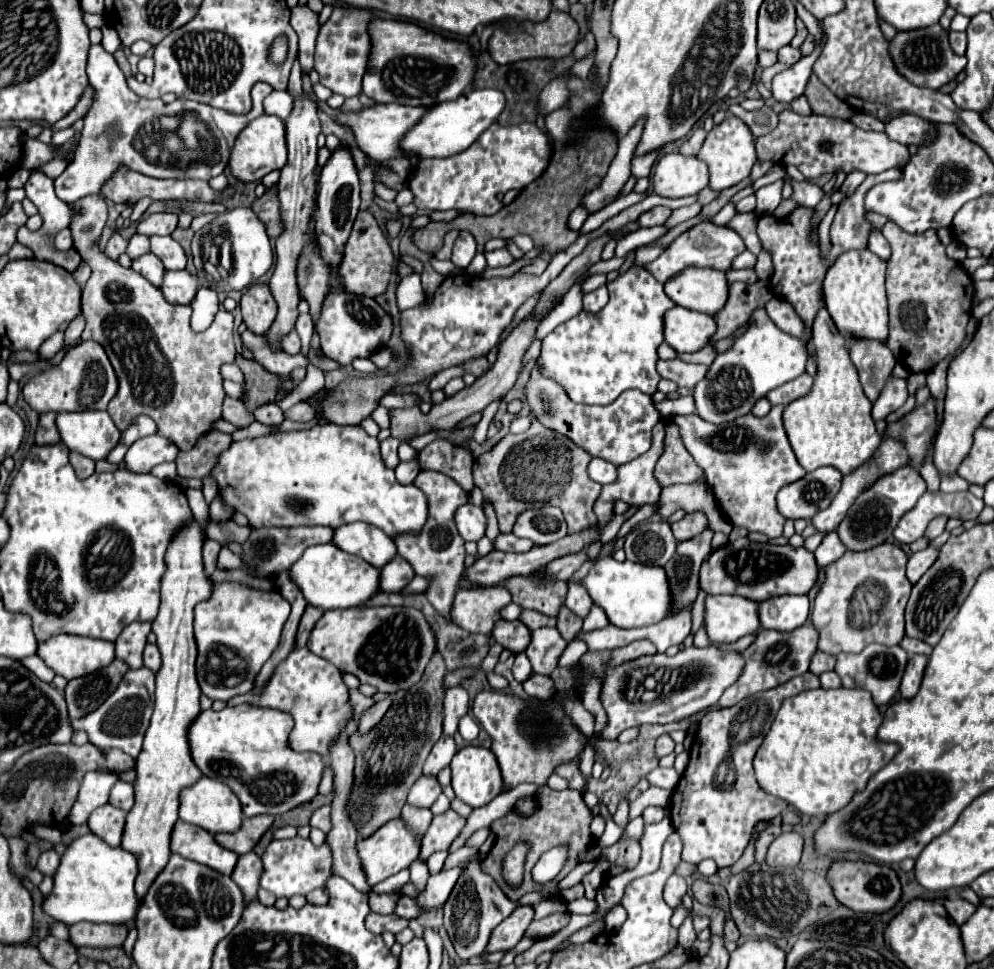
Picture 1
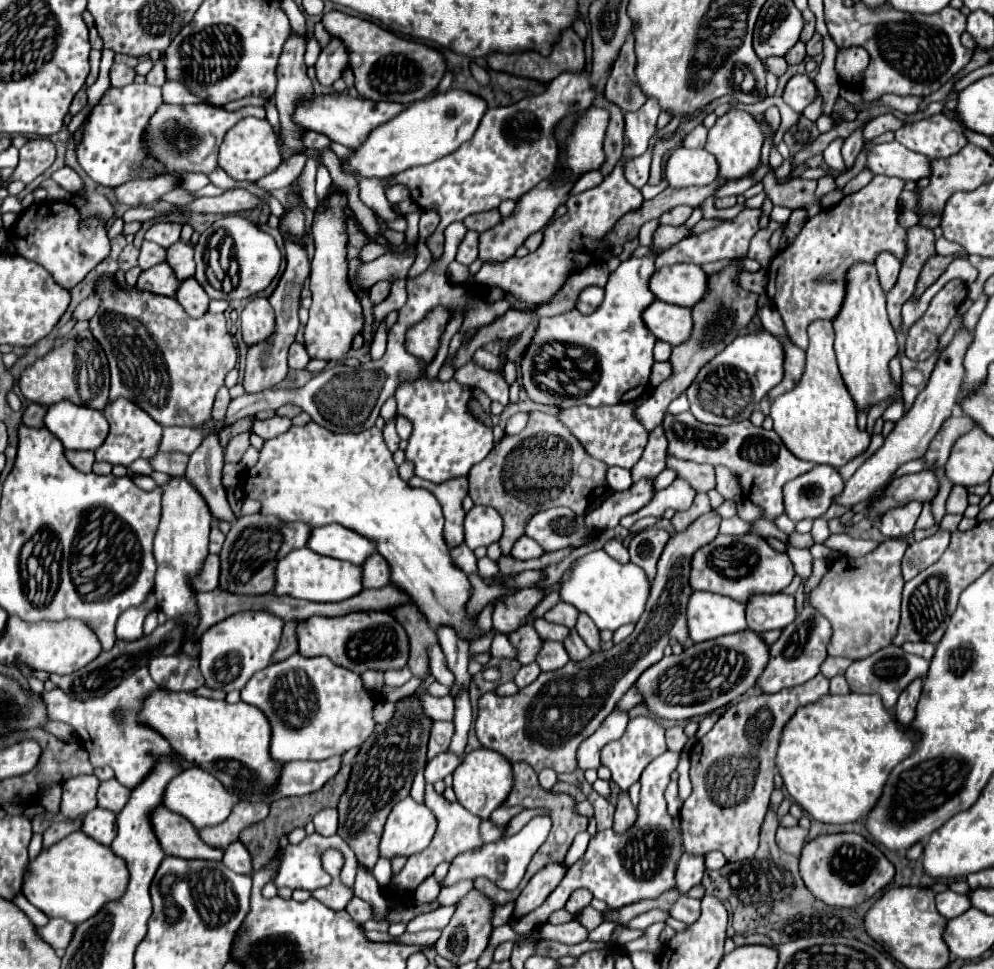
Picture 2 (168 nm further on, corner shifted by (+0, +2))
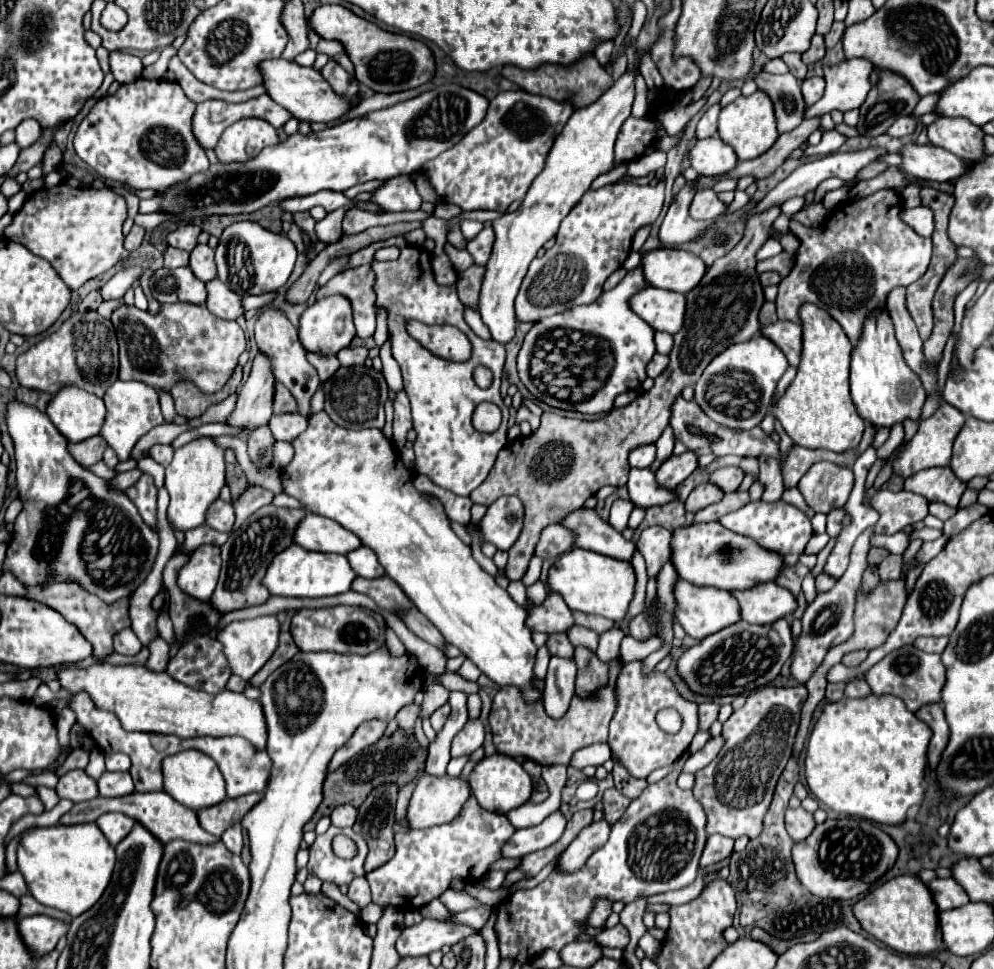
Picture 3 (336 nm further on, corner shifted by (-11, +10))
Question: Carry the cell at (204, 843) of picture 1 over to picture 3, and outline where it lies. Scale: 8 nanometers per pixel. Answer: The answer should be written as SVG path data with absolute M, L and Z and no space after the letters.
M133 792L129 796L119 796L119 798L103 798L97 796L93 800L85 800L75 804L65 816L61 816L61 824L83 824L83 822L95 822L97 816L105 814L105 812L123 812L125 816L133 816L135 822L141 822L161 844L167 844L171 840L189 840L195 844L213 844L219 838L211 836L209 832L205 832L199 822L197 822L197 814L193 810L189 810L187 806L181 806L179 802L175 802L167 792L149 792L149 794L141 794L141 792Z

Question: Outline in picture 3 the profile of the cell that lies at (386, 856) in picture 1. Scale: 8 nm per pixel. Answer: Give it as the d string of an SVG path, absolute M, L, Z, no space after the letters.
M425 774L417 782L407 808L409 826L429 828L451 822L459 814L469 796L469 782L461 776L453 778L445 774L441 778L433 778L431 774Z

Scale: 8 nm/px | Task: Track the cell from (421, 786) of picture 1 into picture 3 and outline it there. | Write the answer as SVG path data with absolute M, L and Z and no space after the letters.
M467 720L463 730L453 738L451 746L451 756L461 756L461 754L471 754L475 752L485 740L485 724L477 720Z

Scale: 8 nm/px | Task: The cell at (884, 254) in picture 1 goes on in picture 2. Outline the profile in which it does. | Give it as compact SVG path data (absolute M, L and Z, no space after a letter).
M884 252L884 254L878 254L876 268L878 268L878 276L880 276L880 286L884 292L888 292L898 278L900 262L898 262L898 258L894 258L894 254Z

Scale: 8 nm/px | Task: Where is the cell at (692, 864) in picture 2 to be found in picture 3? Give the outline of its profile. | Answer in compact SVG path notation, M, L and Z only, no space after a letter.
M721 834L709 836L703 856L701 856L701 866L709 866L709 864L715 864L715 862L727 858L733 852L733 844L735 844L733 838L725 838Z

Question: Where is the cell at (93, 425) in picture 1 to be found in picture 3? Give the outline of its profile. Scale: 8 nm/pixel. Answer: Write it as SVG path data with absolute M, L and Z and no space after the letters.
M65 386L47 404L47 416L67 442L81 442L101 432L105 420L105 404L95 394Z

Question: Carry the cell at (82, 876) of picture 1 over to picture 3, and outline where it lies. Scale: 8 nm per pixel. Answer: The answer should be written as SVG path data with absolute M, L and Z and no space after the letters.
M95 822L31 828L21 836L17 846L17 866L25 878L29 894L37 902L63 910L75 918L87 912L107 888L115 866L115 850Z

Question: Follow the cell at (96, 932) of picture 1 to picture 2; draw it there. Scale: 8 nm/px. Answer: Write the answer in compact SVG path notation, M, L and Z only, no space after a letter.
M52 918L44 928L38 928L38 934L52 946L52 948L66 948L70 944L70 938L74 934L74 924L62 920L62 918Z

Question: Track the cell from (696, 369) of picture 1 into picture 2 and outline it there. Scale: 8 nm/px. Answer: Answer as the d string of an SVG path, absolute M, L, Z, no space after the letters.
M656 362L652 366L652 376L650 376L650 384L658 386L660 382L664 382L666 378L670 378L670 364L668 362Z

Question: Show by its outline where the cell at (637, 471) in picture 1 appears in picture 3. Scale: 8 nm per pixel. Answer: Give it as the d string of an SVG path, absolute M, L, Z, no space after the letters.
M667 426L663 430L663 434L655 442L655 446L657 446L657 460L653 462L651 470L657 470L661 466L661 462L665 462L673 454L673 430L671 430L671 426Z

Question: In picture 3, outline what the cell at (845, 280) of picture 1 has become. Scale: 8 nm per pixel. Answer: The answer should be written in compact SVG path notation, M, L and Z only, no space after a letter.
M887 310L871 314L865 322L861 340L851 354L851 400L857 414L875 428L893 428L905 418L919 420L925 404L925 390L913 370L903 360L899 342Z

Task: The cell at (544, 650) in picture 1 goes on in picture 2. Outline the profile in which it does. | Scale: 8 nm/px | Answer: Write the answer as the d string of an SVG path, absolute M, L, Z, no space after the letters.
M544 640L542 650L538 652L538 658L536 658L542 672L556 670L556 668L564 666L568 660L570 660L570 656L566 654L566 648L562 646L562 642L550 642L550 640Z

